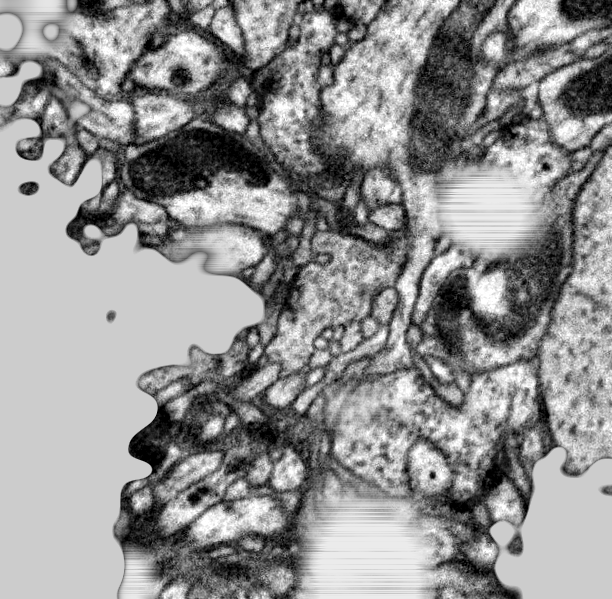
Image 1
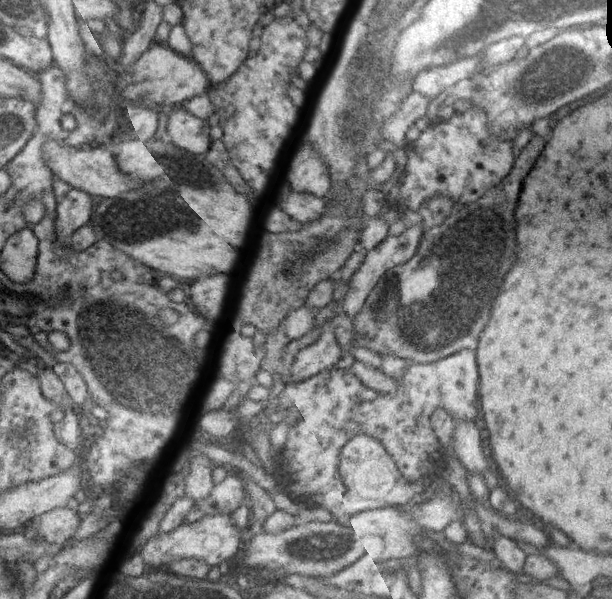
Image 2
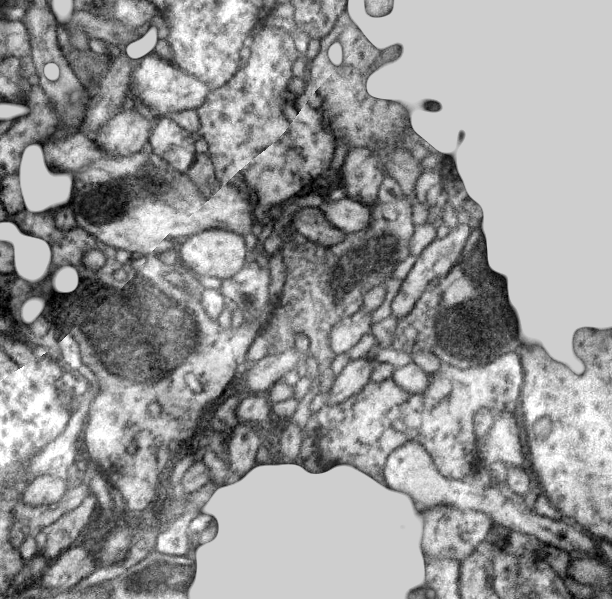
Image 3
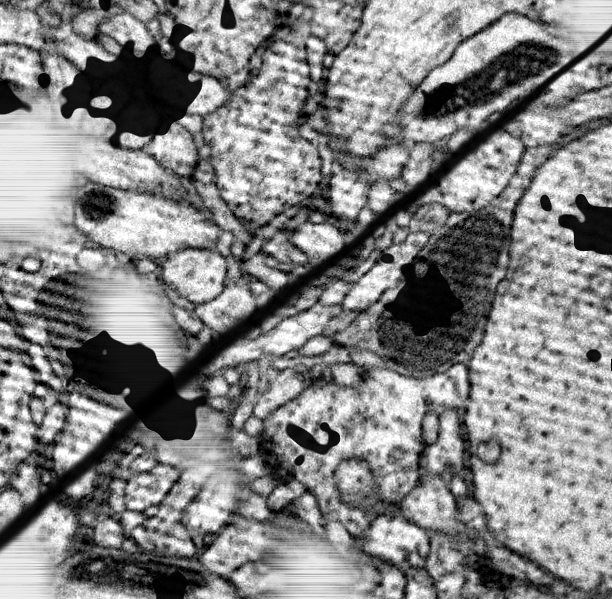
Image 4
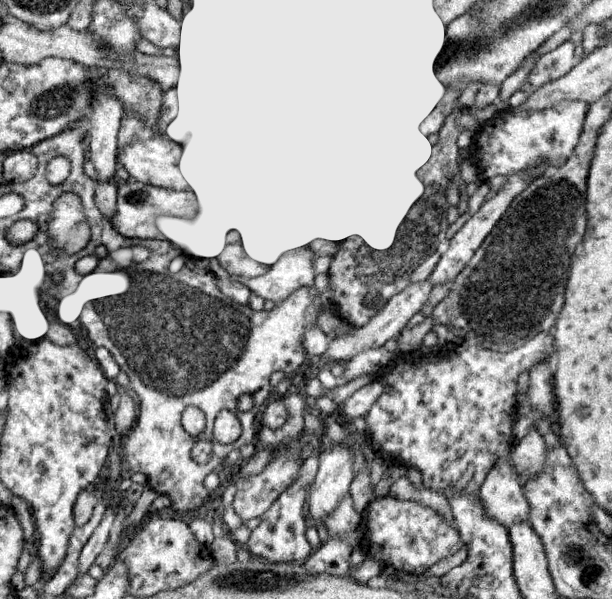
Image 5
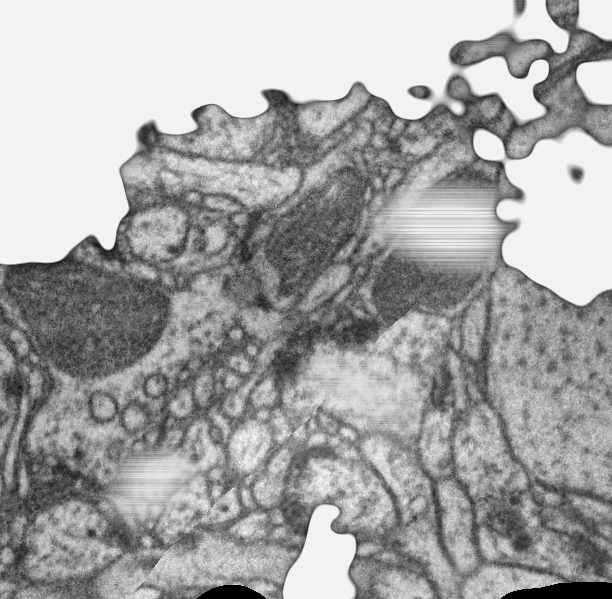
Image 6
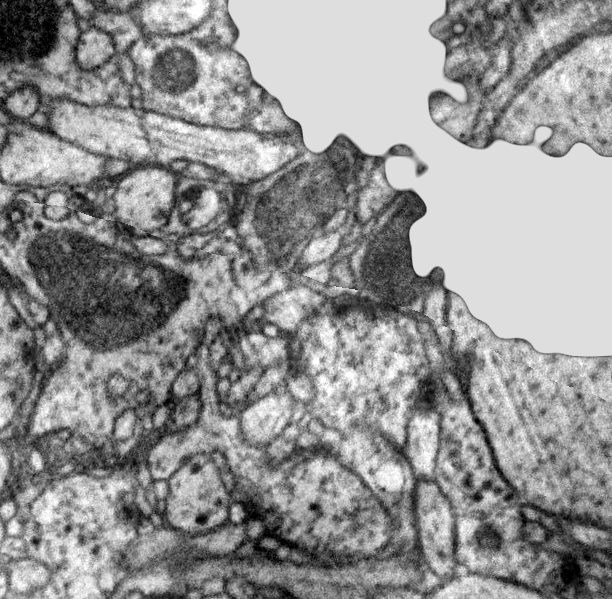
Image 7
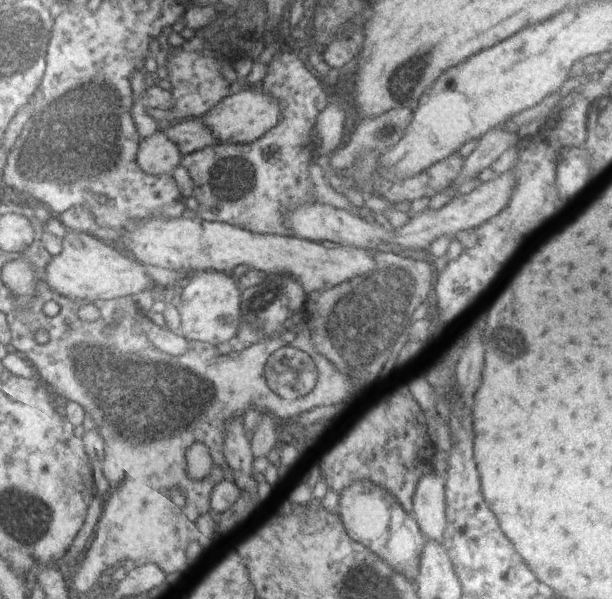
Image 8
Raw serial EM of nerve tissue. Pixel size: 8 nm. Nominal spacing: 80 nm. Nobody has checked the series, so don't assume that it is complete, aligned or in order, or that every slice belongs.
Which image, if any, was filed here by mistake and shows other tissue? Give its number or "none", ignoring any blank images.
none

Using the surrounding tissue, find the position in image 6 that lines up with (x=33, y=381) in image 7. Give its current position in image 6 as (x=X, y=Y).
(x=19, y=410)

